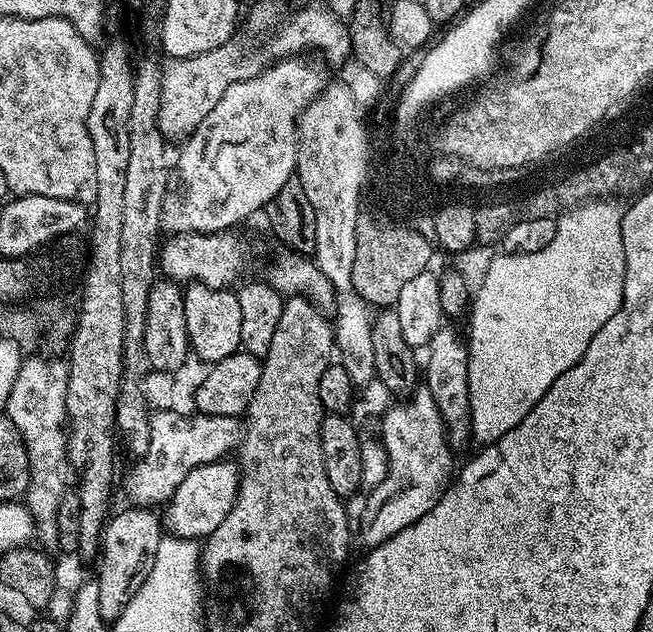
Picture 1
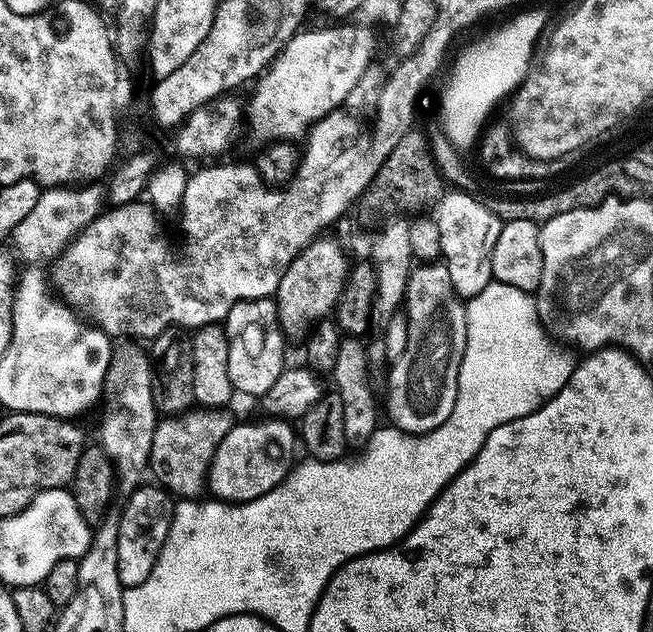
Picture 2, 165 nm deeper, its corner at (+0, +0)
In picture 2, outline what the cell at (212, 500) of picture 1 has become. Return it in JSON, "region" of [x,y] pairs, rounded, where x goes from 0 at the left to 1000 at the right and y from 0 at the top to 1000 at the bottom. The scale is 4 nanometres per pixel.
{"region":[[[413,661],[404,669],[407,671],[357,669],[352,687],[340,693],[323,734],[319,736],[315,755],[317,777],[331,791],[375,797],[424,772],[441,752],[444,736],[455,726],[455,685],[440,663]]]}

